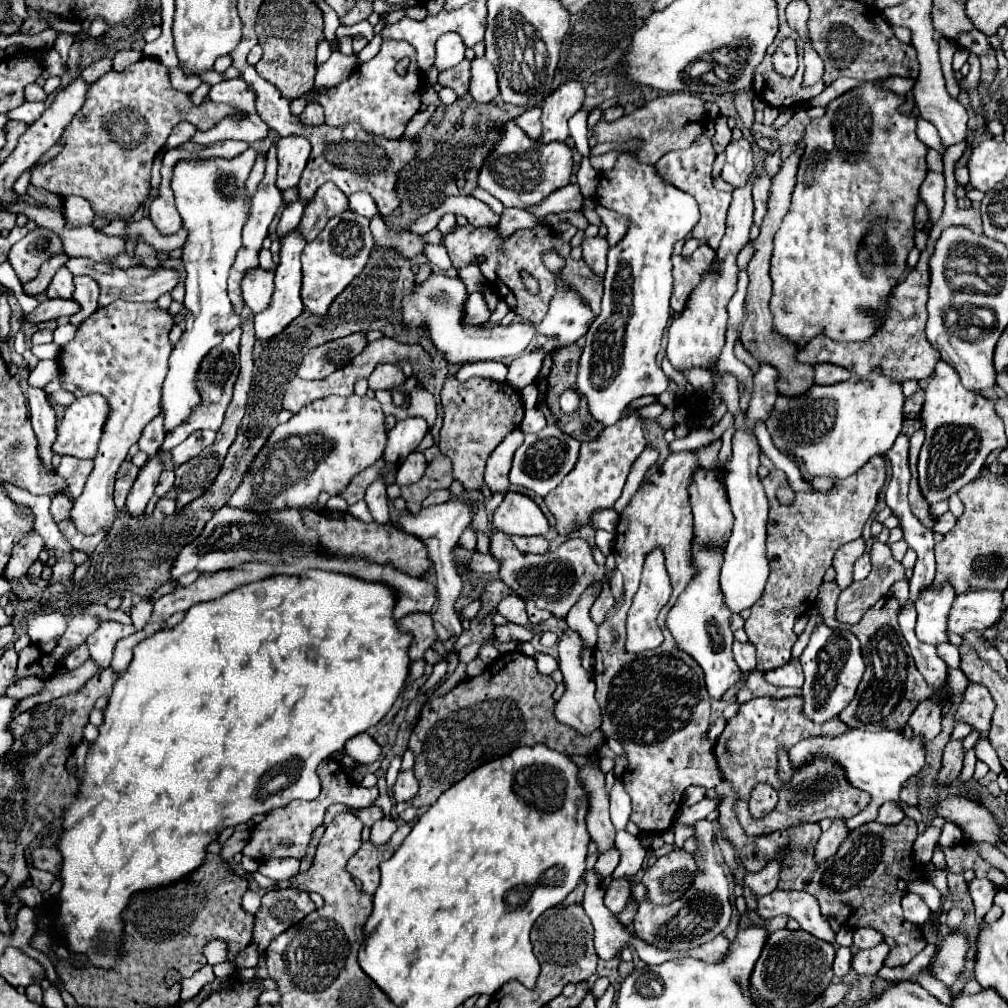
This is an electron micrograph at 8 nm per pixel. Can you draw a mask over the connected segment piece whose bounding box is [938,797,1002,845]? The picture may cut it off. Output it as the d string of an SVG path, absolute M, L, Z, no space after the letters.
M950 797L938 805L938 815L942 815L946 821L960 825L964 835L974 841L986 841L990 845L1002 841L998 821L992 817L988 809L972 801Z

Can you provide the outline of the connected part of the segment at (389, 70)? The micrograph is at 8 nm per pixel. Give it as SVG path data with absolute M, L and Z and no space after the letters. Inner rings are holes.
M384 41L380 53L356 67L356 71L342 83L334 87L312 89L304 95L308 103L316 101L324 107L326 125L344 125L350 121L360 123L362 127L384 135L386 139L400 139L406 131L406 123L420 109L420 73L408 71L406 75L396 73L396 63L402 57L410 57L414 49L406 41Z

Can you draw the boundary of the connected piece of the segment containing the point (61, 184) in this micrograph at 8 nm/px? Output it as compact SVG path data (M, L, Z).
M142 57L124 71L110 71L90 85L82 109L62 135L62 153L50 163L36 167L32 171L32 183L60 197L84 197L90 201L94 213L126 221L146 201L154 157L178 123L188 121L200 131L206 131L226 117L240 119L242 115L242 111L230 105L212 101L194 107L186 93L172 89L168 69L160 61Z

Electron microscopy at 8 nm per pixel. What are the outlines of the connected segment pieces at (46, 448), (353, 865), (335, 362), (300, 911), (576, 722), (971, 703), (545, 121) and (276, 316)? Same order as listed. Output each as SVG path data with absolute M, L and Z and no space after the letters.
M28 387L26 391L28 399L28 413L34 427L34 433L38 437L38 453L42 461L52 469L52 453L50 447L56 439L56 413L46 401L46 393L38 387Z
M408 825L399 826L390 841L386 841L384 847L380 847L380 849L376 845L372 845L370 841L366 841L366 843L362 843L362 849L358 849L358 853L346 863L346 871L354 879L360 879L362 889L366 893L372 895L376 891L376 887L380 885L380 869L378 869L380 861L388 859L390 853L394 853L400 847L400 843L404 841L404 837L410 831L411 827Z
M354 333L342 339L328 341L306 353L296 375L302 379L324 379L330 373L342 369L346 363L350 363L356 355L362 353L364 347L366 347L364 333Z
M270 889L262 897L262 907L254 915L252 941L258 945L262 955L270 941L284 933L290 925L302 921L314 911L312 899L296 889Z
M566 629L560 639L558 639L558 659L560 659L560 671L564 675L564 685L566 685L566 691L564 695L558 699L558 703L554 705L554 719L558 719L558 723L562 725L568 725L572 727L574 731L578 731L580 735L588 735L588 733L594 733L596 729L600 729L600 723L602 723L602 717L600 717L600 709L598 709L598 703L594 699L594 679L592 679L592 673L584 671L582 663L580 663L580 653L584 649L584 641L580 637L578 631L574 629Z
M970 683L962 703L954 713L954 719L956 722L964 721L970 724L980 733L980 737L986 737L990 731L992 713L994 713L994 701L990 699L990 693L982 685Z
M566 81L542 105L542 143L566 141L568 119L582 107L584 89L576 81Z
M298 229L292 231L284 241L282 241L282 249L280 249L280 265L276 269L276 289L272 295L272 303L266 311L258 313L254 317L254 329L256 329L256 339L260 343L268 343L272 341L272 337L278 337L278 333L282 333L282 329L286 329L286 325L290 325L290 321L294 321L302 311L304 305L300 301L300 285L302 285L302 273L300 273L300 253L304 249L306 241L300 237Z

